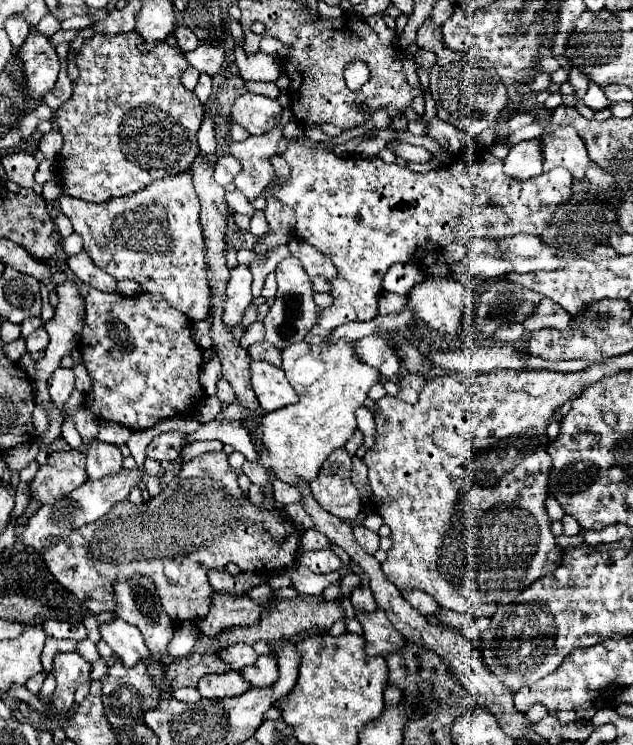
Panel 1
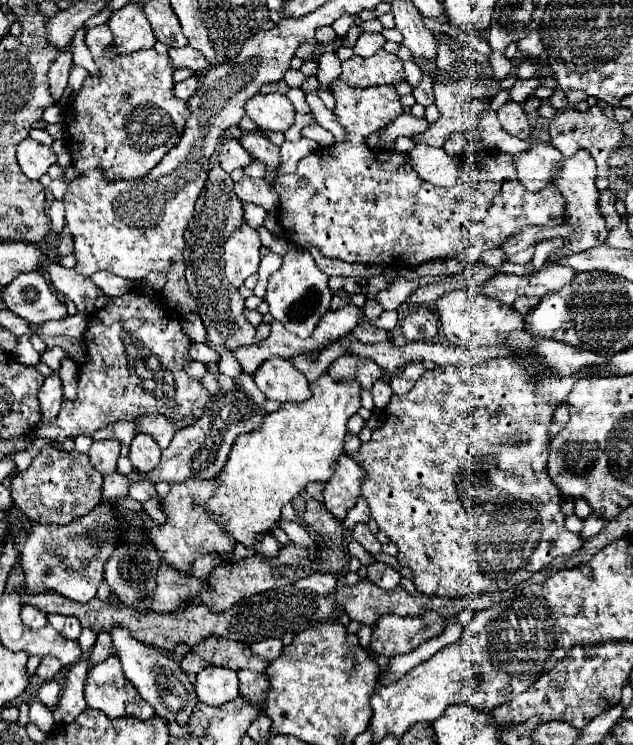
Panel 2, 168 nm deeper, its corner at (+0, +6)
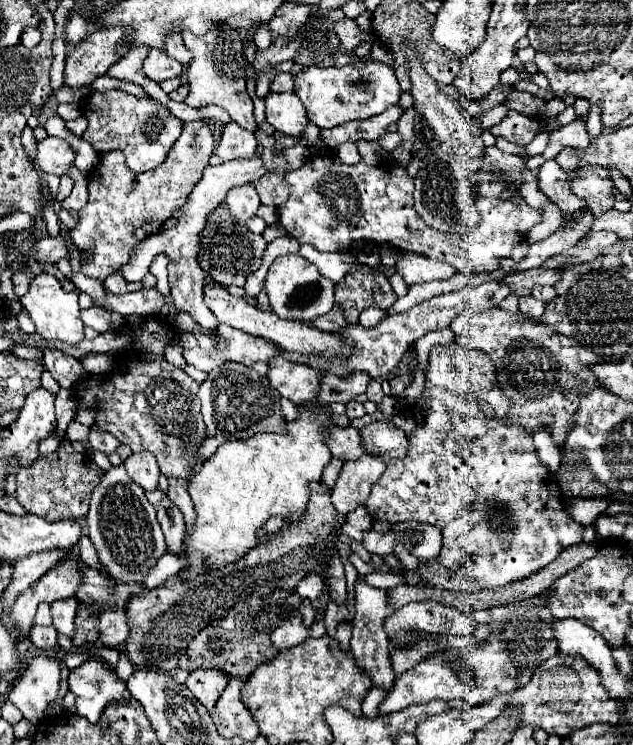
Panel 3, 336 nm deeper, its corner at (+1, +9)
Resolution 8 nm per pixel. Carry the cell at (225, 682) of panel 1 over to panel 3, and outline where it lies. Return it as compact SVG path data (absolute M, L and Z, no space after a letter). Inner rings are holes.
M196 669L188 675L186 687L192 691L192 695L208 709L212 711L220 693L224 691L228 683L228 673L222 673L222 669Z

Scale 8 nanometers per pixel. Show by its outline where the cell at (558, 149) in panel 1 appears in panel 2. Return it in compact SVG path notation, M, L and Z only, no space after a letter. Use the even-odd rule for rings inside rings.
M577 152L571 158L563 160L563 166L557 174L559 178L553 182L557 186L557 190L565 196L565 222L573 226L573 234L569 238L565 238L565 244L561 248L561 254L557 250L553 250L547 256L545 266L557 264L563 256L569 254L577 254L577 252L585 252L589 248L599 246L601 242L605 242L609 230L605 226L605 218L597 212L597 186L595 186L595 164L593 158L587 152Z

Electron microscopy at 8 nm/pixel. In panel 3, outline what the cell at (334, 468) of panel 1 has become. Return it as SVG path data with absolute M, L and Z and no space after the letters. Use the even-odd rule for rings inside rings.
M372 455L360 457L356 461L346 461L330 493L336 511L340 515L346 515L348 511L354 511L358 505L364 505L372 485L380 479L384 469L384 463Z

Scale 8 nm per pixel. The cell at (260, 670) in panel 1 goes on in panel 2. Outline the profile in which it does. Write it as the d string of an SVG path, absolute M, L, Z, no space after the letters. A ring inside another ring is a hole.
M237 670L239 676L239 696L243 696L251 704L261 704L267 698L269 678L251 670Z

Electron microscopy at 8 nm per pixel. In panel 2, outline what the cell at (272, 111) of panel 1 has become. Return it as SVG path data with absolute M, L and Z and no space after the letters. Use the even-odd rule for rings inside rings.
M257 94L247 104L247 116L261 130L287 132L295 122L295 108L283 94Z

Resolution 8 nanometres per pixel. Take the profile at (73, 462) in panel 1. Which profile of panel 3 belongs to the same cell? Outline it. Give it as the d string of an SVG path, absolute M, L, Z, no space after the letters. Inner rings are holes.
M62 439L54 455L36 459L30 467L16 473L16 501L46 521L72 521L88 513L92 489L98 487L104 471L94 465L86 453L76 453L68 439Z

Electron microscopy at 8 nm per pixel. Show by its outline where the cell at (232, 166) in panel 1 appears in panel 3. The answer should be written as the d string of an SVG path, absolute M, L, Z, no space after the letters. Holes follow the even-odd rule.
M228 123L224 127L224 133L222 133L222 139L216 147L216 155L222 159L222 161L232 161L232 159L248 159L248 157L254 157L256 153L256 137L254 133L242 129L240 125L236 123Z

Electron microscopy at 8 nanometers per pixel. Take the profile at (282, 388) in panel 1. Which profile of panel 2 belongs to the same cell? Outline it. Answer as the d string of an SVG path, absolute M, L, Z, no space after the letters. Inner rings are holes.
M271 356L261 364L261 368L253 374L259 390L269 400L279 402L303 402L311 396L307 378L293 366L291 360L281 356Z

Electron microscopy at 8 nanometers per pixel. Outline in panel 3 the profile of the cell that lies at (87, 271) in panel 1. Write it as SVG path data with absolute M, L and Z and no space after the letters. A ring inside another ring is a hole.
M120 273L108 275L106 281L104 281L104 285L106 285L106 289L112 291L112 293L130 293L130 291L142 289L142 283L130 283L130 281L126 281Z

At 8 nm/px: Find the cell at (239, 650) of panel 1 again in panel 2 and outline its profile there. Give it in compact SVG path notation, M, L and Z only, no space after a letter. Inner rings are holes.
M267 638L267 640L261 640L261 642L251 644L251 648L253 648L253 652L257 652L261 658L265 658L267 662L271 662L271 660L275 660L275 658L281 656L281 652L283 652L283 642L277 640L277 638Z

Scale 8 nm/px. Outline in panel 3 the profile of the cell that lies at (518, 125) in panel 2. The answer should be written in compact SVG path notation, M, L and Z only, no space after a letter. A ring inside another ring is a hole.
M510 110L505 118L494 125L490 131L494 135L504 135L508 141L516 143L516 145L528 145L536 133L538 133L540 123L536 119L526 119L524 114Z

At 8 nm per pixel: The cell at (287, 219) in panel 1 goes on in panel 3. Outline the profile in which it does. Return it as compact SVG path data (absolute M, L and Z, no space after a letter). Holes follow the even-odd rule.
M212 25L212 29L200 37L194 33L188 33L188 29L182 29L182 39L188 51L192 53L192 61L188 65L188 85L190 93L186 97L186 103L194 109L204 105L220 105L226 109L234 123L240 127L256 133L256 121L252 115L252 99L244 87L244 75L246 75L246 59L244 59L244 43L236 29L230 25Z

